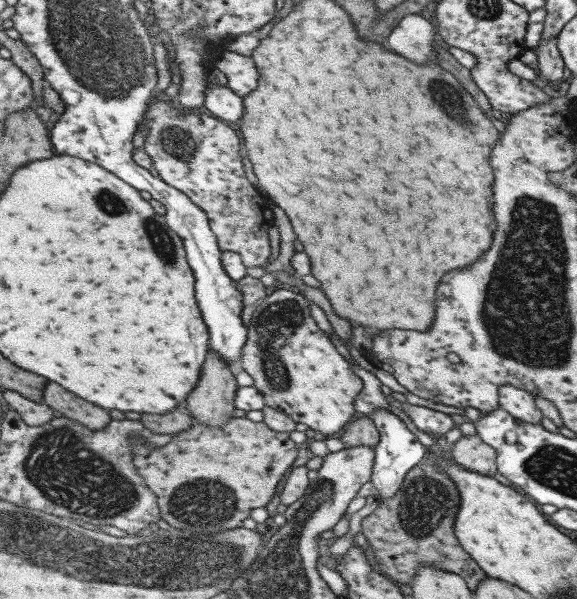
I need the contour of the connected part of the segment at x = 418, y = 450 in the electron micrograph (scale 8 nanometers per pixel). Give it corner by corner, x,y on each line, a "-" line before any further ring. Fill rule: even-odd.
379,409
371,417
373,417
373,421
379,426
382,433
382,440
376,448
378,456
372,483
379,491
380,500
395,498
403,488
409,470
413,469
423,459
426,447
409,430
407,423
401,419
399,412
395,413
394,411
389,411
389,409

